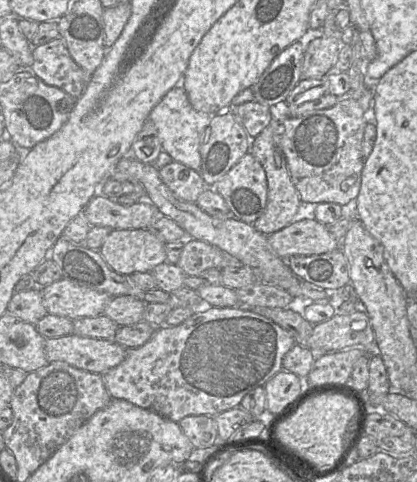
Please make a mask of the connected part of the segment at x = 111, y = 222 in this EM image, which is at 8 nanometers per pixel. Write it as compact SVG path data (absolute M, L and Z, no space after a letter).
M104 195L93 196L82 211L91 227L146 229L161 215L154 204L135 202L122 205Z

